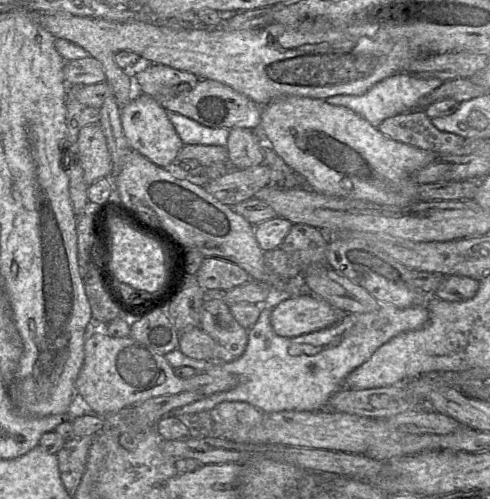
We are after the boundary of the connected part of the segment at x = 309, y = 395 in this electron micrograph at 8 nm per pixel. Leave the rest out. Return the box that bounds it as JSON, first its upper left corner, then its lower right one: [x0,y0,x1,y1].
[164,304,429,415]

